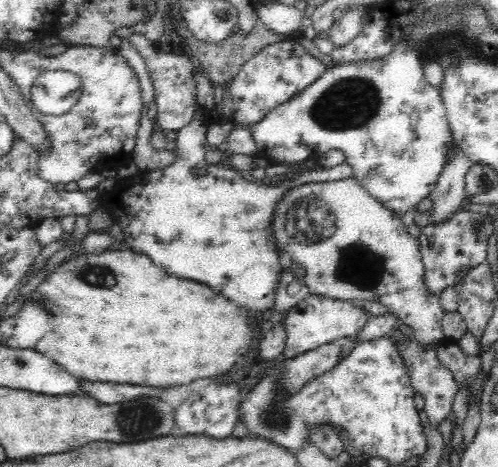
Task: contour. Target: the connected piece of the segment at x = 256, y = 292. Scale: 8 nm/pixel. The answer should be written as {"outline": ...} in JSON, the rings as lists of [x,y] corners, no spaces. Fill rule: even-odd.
{"outline":[[[194,116],[178,131],[178,138],[175,141],[176,160],[170,166],[152,172],[140,171],[129,178],[117,178],[112,189],[99,194],[101,208],[108,211],[119,223],[130,249],[150,257],[154,264],[166,270],[166,274],[196,280],[202,284],[206,282],[206,286],[210,286],[216,292],[222,292],[226,298],[234,300],[240,308],[260,312],[271,311],[283,271],[271,227],[276,204],[293,186],[346,180],[353,176],[353,168],[345,162],[334,168],[308,169],[302,175],[286,180],[281,185],[264,185],[263,182],[242,176],[240,171],[228,166],[224,161],[216,165],[206,164],[204,154],[208,149],[207,126],[202,117]],[[194,168],[205,168],[206,174],[196,175],[192,173]]]}

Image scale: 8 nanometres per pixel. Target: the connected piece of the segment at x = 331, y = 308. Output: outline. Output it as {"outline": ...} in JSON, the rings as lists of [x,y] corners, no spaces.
{"outline":[[[310,293],[285,314],[283,323],[287,338],[281,358],[294,358],[318,348],[322,344],[338,340],[338,338],[356,337],[366,324],[368,317],[369,314],[359,303],[348,302],[347,300],[334,300],[326,296]]]}

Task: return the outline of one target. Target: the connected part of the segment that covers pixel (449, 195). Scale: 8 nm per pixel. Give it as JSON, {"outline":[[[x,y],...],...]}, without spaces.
{"outline":[[[456,147],[449,154],[442,172],[439,172],[435,187],[430,191],[433,210],[430,211],[432,225],[462,210],[465,194],[465,176],[471,167],[468,155]]]}

